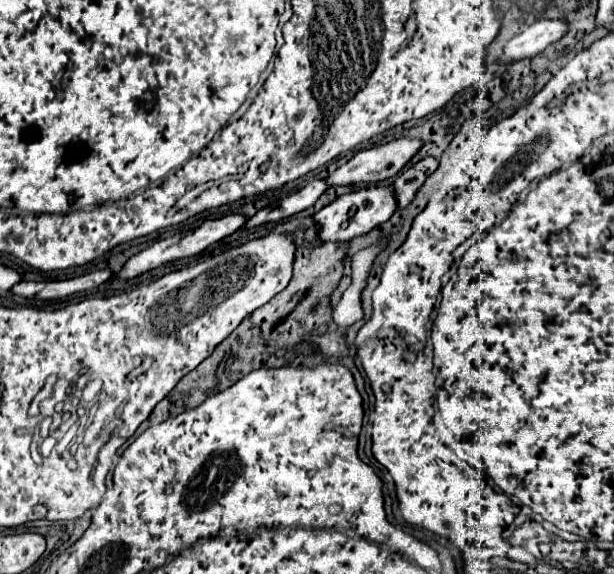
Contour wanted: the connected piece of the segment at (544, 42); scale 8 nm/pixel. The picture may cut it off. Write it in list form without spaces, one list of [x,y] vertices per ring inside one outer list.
[[[540,19],[530,25],[526,31],[516,35],[504,47],[502,63],[512,63],[524,57],[534,57],[542,53],[548,45],[556,43],[560,37],[568,33],[568,23],[564,19]]]

